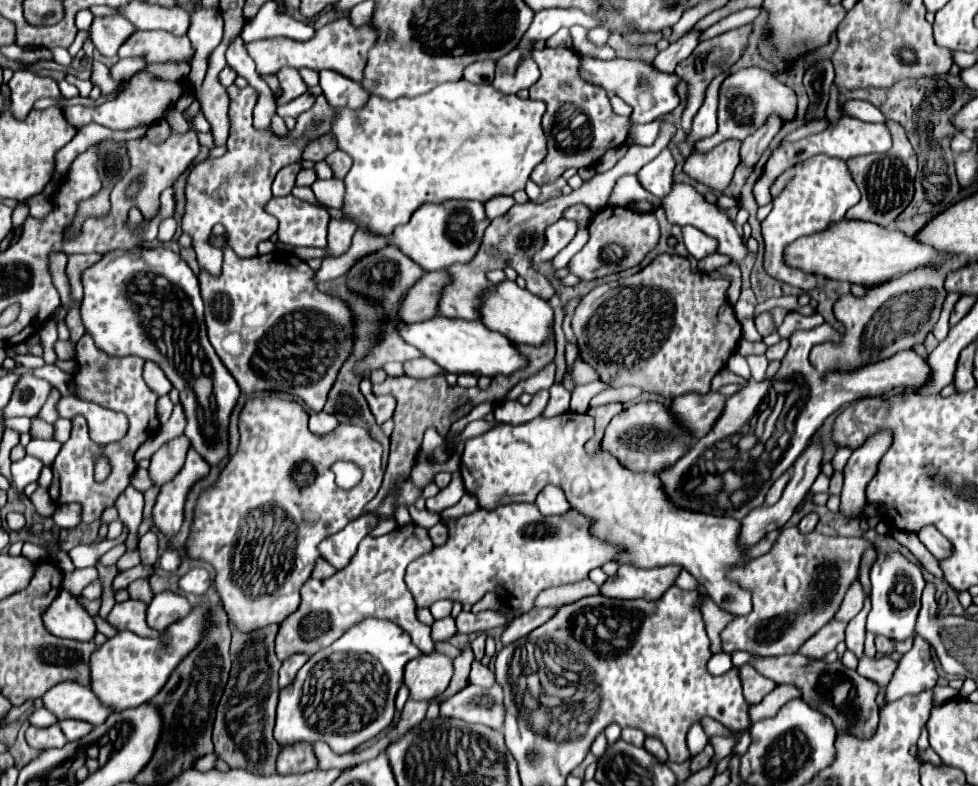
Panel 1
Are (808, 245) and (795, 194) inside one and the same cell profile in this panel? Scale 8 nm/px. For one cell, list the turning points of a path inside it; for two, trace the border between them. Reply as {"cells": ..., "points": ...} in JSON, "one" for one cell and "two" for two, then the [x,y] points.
{"cells":"two","points":[[784,259],[783,255],[788,244],[800,239],[802,236],[809,236],[816,232],[824,231],[832,225]]}

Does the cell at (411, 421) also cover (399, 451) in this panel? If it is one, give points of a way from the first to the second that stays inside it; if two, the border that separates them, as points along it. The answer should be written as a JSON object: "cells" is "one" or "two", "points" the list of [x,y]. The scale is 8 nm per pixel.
{"cells":"one","points":[[407,436]]}

